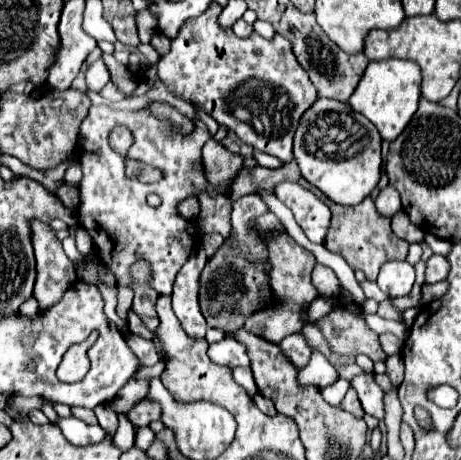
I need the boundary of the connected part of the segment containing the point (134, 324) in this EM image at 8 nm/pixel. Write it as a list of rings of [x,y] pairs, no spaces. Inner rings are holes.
[[[129,312],[127,326],[129,326],[129,330],[131,330],[133,334],[137,334],[137,336],[141,336],[141,338],[147,338],[147,340],[153,340],[153,338],[155,338],[155,334],[145,328],[145,324],[141,322],[141,318],[139,318],[135,312]]]

